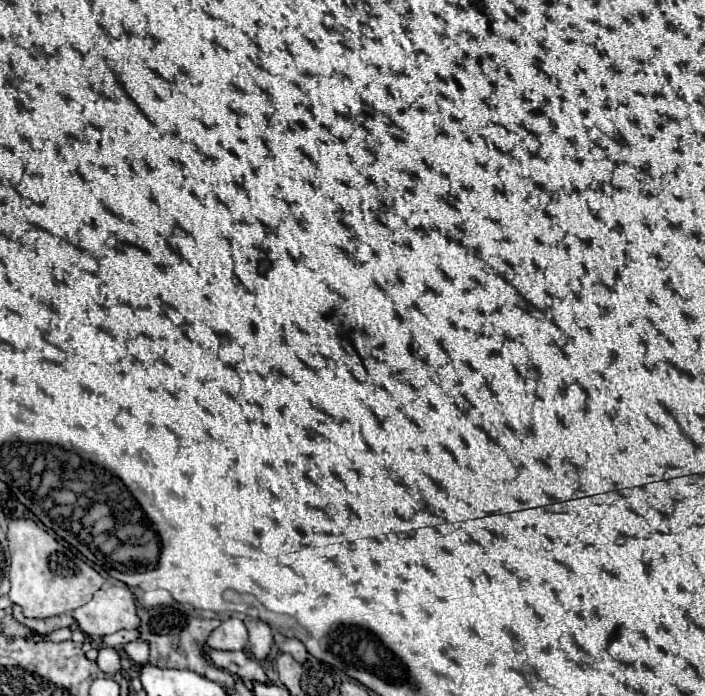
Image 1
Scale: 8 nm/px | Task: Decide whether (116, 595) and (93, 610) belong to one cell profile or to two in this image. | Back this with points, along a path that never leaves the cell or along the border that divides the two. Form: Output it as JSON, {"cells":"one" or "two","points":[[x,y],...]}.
{"cells":"one","points":[[107,605]]}

